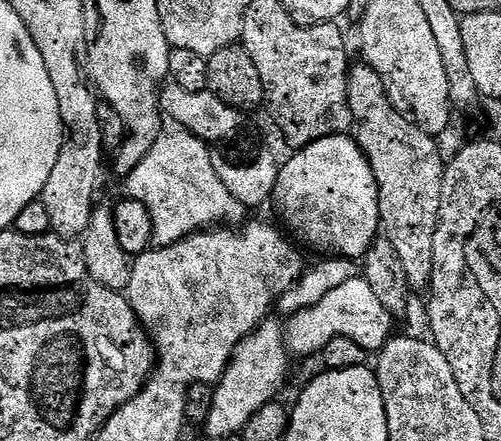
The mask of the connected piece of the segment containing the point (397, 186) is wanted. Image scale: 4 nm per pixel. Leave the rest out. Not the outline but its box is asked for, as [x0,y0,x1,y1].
[347,65,445,292]

